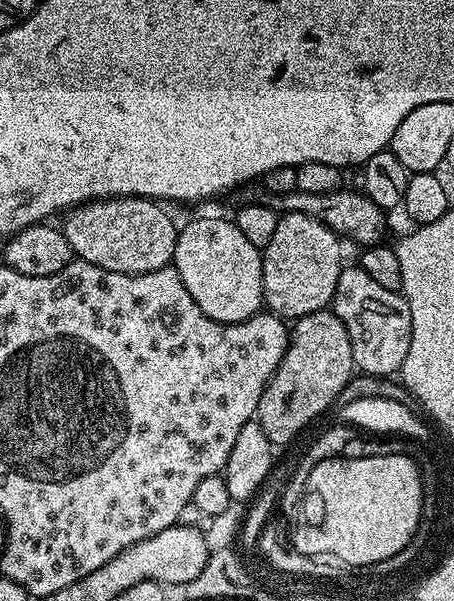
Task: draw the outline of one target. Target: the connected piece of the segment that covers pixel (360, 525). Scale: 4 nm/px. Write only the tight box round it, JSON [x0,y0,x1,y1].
[292,455,422,569]

